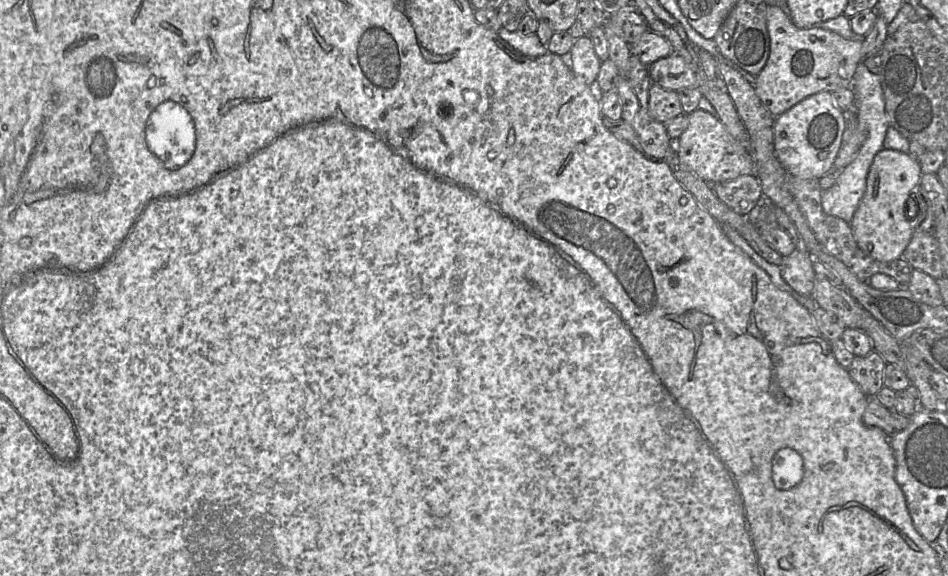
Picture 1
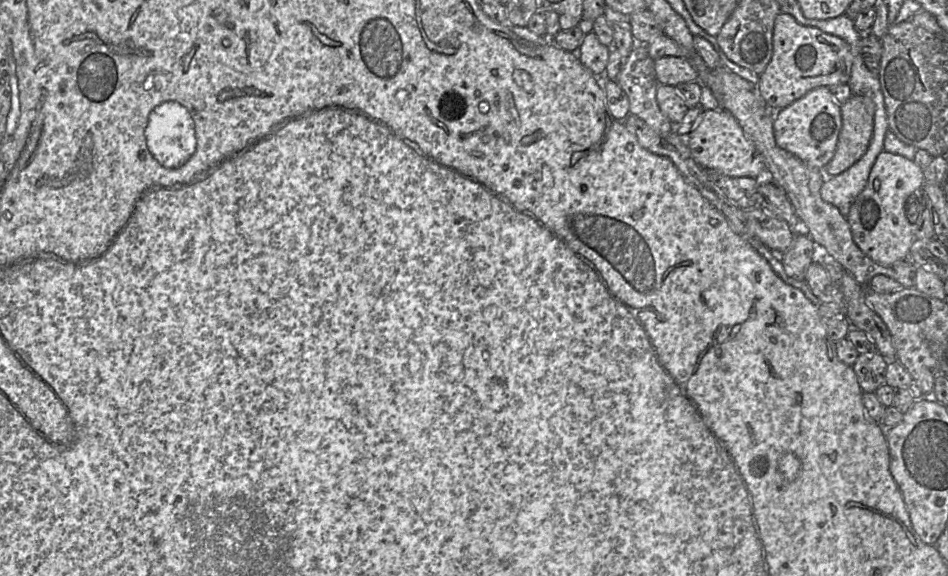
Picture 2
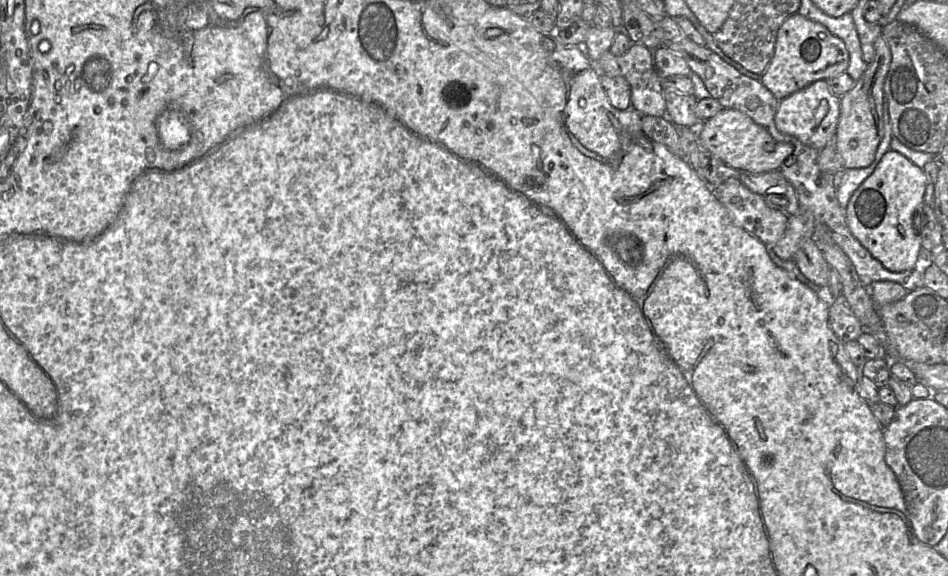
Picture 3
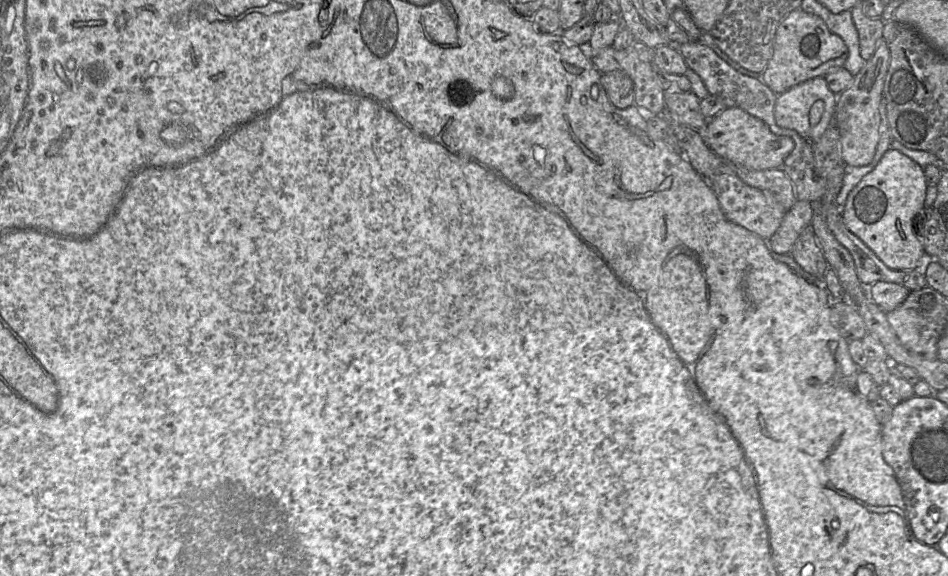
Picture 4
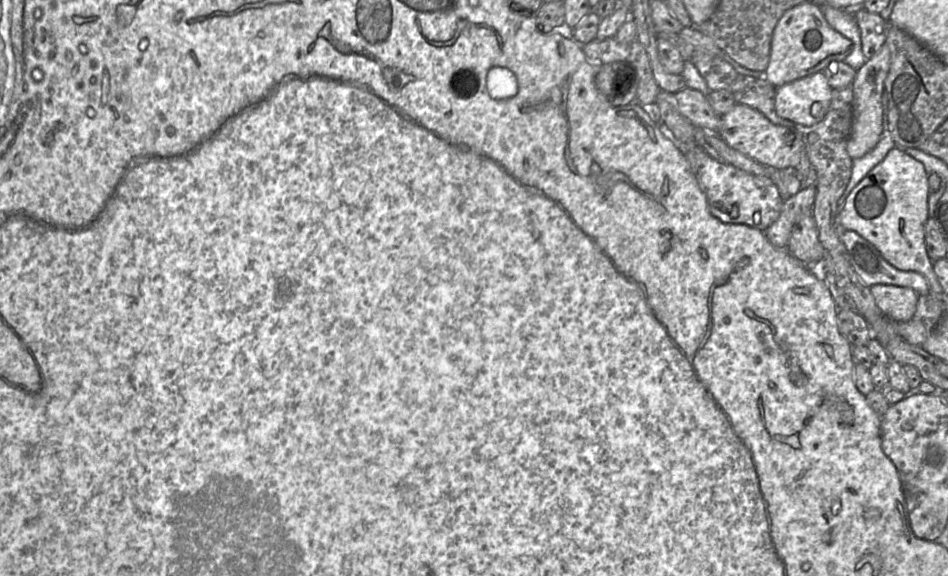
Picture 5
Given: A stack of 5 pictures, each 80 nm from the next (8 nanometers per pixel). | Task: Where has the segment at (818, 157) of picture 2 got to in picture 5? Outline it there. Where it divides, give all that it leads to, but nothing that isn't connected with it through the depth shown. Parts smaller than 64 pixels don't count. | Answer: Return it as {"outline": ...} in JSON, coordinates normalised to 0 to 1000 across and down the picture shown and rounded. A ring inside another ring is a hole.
{"outline":[[[867,123],[818,153],[820,200],[840,217],[859,219],[870,203],[874,189],[878,153]]]}

